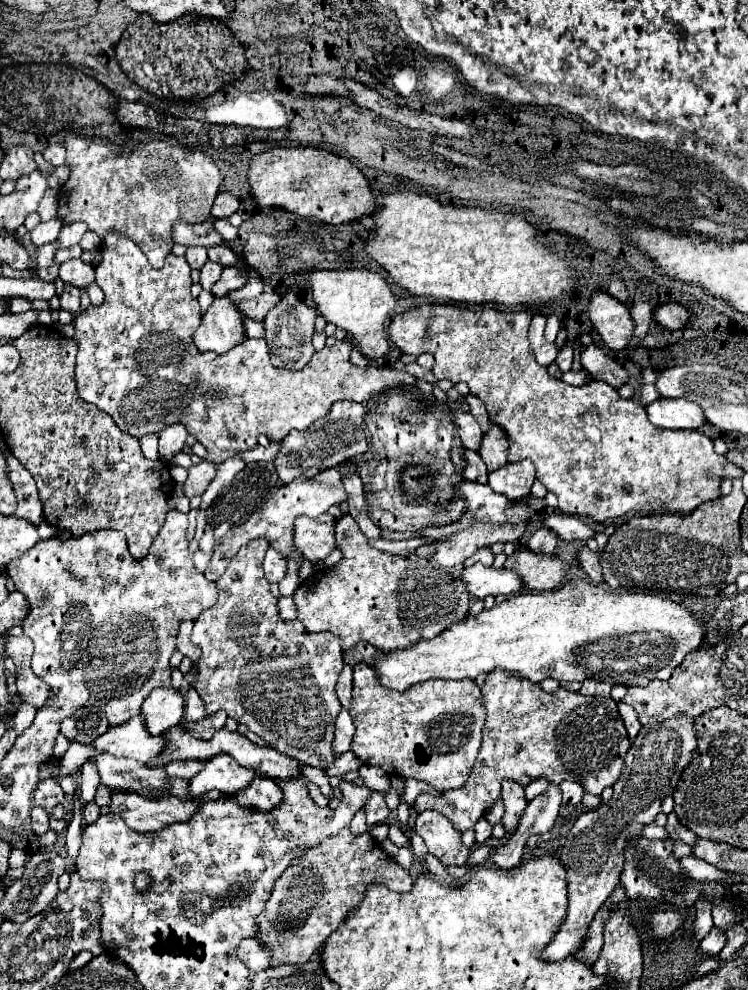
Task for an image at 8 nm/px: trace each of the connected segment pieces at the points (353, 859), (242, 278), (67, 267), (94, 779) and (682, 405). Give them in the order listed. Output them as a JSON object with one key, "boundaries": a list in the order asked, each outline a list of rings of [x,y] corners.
{"boundaries":[[[[343,828],[295,858],[291,868],[275,882],[263,914],[257,916],[255,940],[271,952],[271,968],[305,964],[349,912],[359,906],[371,884],[385,884],[395,892],[407,892],[413,886],[409,872],[383,852],[371,834],[351,834],[349,828]]],[[[227,266],[227,268],[223,268],[221,278],[211,288],[211,294],[213,296],[225,296],[231,290],[243,288],[245,282],[247,282],[247,270],[239,270],[237,266]]],[[[67,260],[61,264],[59,276],[61,276],[61,280],[71,282],[77,288],[89,286],[95,282],[95,266],[85,264],[83,260]]],[[[85,762],[81,766],[81,784],[79,784],[81,800],[91,802],[99,786],[101,786],[101,782],[95,765],[92,762]]],[[[661,398],[645,406],[649,420],[659,428],[699,430],[707,418],[703,410],[685,398]]]]}

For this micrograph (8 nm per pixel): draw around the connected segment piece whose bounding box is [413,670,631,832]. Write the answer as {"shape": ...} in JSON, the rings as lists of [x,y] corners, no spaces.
{"shape":[[[503,670],[491,672],[481,690],[487,720],[483,744],[465,786],[447,790],[439,798],[419,794],[413,806],[415,812],[437,810],[449,818],[455,830],[465,832],[493,806],[499,798],[501,782],[507,778],[513,778],[521,786],[537,778],[547,778],[557,786],[563,780],[575,780],[583,784],[589,794],[601,794],[605,786],[617,782],[625,768],[623,758],[631,742],[613,698],[583,696],[579,692],[567,692],[565,688],[547,694],[539,684],[515,678]]]}

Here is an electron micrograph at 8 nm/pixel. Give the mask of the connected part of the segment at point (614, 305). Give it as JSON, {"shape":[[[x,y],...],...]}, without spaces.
{"shape":[[[593,290],[589,298],[589,320],[611,350],[623,350],[631,342],[633,320],[629,308],[603,290]]]}

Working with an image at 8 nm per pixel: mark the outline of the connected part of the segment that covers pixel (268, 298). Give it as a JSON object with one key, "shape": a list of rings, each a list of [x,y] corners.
{"shape":[[[263,292],[263,294],[259,294],[257,298],[253,298],[253,300],[245,300],[245,302],[239,302],[237,304],[237,308],[239,308],[239,312],[243,314],[243,316],[247,316],[247,318],[253,318],[253,320],[263,320],[265,316],[267,316],[267,312],[271,310],[271,306],[275,306],[277,302],[279,302],[279,294],[275,294],[275,292]]]}

